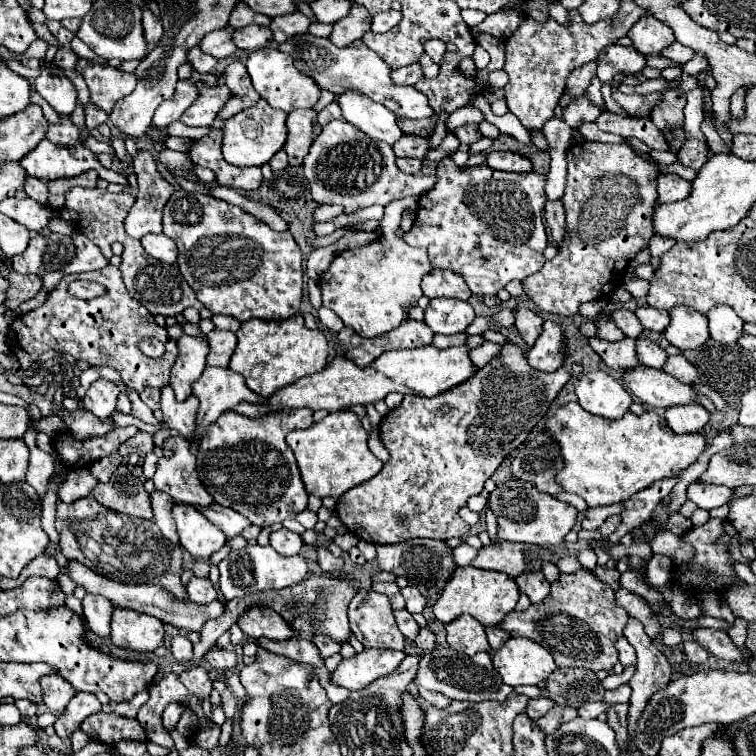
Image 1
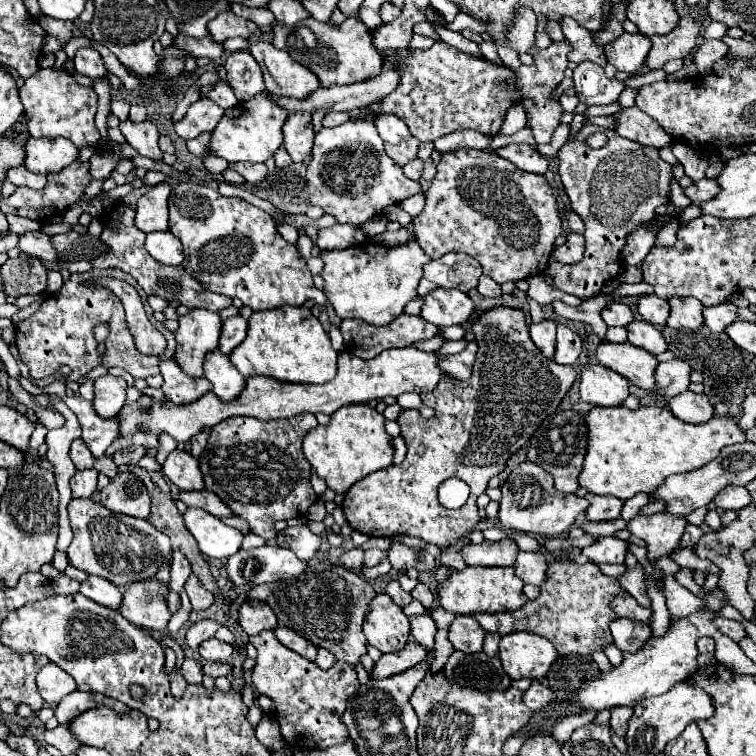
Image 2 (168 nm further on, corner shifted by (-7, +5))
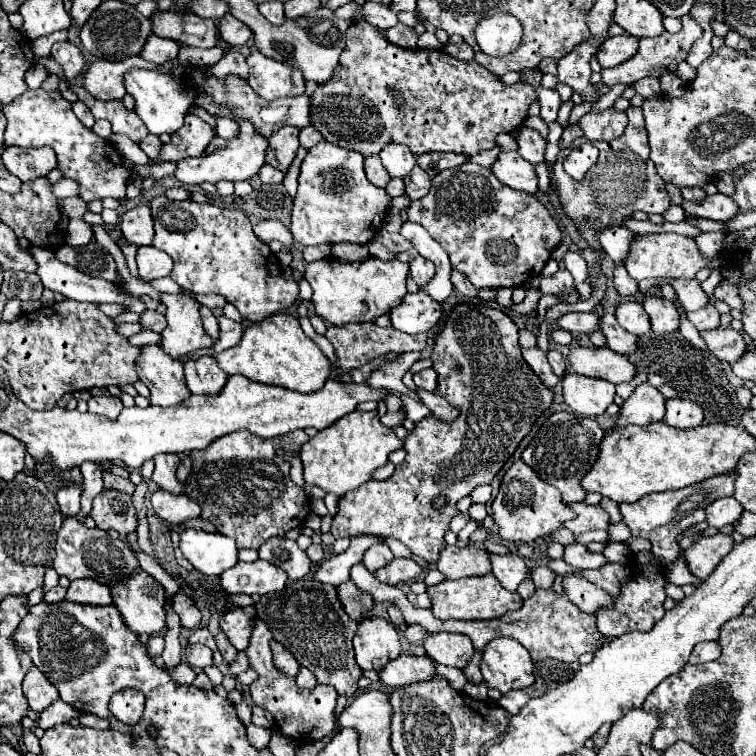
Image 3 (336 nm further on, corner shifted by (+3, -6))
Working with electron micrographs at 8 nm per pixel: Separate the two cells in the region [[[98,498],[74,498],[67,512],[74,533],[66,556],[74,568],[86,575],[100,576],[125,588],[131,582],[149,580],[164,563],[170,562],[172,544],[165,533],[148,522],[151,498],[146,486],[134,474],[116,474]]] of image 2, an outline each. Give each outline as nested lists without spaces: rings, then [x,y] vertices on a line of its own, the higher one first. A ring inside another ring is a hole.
[[[128,471],[111,478],[97,496],[100,504],[115,514],[144,520],[150,516],[151,498],[146,486]]]
[[[96,498],[71,499],[67,509],[74,535],[66,556],[71,566],[86,575],[100,576],[125,588],[131,582],[154,578],[160,566],[170,562],[170,538],[147,519],[115,514]]]

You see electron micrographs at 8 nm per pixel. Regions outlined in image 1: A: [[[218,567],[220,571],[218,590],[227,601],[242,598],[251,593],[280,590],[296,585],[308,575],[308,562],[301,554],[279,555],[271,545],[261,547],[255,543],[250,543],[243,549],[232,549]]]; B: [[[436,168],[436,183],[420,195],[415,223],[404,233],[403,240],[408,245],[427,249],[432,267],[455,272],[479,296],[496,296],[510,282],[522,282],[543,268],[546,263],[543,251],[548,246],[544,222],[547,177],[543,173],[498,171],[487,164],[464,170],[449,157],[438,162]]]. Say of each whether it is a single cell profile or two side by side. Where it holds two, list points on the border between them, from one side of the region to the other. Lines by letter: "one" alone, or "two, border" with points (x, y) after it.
A: one
B: one

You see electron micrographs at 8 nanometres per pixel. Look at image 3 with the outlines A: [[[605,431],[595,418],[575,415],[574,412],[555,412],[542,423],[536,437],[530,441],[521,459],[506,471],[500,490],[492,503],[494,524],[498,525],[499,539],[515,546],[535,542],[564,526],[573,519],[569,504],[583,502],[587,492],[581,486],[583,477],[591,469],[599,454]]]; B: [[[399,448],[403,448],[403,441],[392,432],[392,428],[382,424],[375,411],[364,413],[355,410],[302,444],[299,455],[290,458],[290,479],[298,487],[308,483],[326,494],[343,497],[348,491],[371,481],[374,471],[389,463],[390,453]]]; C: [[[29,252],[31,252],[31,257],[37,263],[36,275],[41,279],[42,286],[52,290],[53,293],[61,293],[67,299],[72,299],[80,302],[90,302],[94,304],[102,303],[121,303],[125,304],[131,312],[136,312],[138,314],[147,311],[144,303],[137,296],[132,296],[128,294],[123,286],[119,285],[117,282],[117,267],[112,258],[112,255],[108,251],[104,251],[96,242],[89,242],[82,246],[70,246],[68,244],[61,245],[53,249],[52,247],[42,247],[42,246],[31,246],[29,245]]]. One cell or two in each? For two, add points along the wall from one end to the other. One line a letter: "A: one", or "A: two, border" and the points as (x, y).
A: two, border (521, 457), (540, 478), (551, 484), (560, 493), (560, 498), (568, 505)
B: two, border (299, 455), (302, 476), (306, 483)
C: two, border (54, 249), (54, 255), (61, 262), (78, 268), (87, 274), (116, 282)

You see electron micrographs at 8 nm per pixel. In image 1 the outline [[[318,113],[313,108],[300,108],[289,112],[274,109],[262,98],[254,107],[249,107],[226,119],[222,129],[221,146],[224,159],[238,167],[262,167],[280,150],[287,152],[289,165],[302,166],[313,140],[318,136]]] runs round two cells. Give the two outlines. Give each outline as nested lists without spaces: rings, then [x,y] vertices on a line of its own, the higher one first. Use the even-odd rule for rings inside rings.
[[[261,98],[254,107],[226,119],[221,146],[224,159],[238,167],[262,167],[264,163],[268,163],[287,142],[287,116],[282,109],[274,109]]]
[[[313,108],[295,109],[287,116],[287,142],[283,150],[287,152],[289,165],[302,166],[313,140],[318,136],[318,113]]]

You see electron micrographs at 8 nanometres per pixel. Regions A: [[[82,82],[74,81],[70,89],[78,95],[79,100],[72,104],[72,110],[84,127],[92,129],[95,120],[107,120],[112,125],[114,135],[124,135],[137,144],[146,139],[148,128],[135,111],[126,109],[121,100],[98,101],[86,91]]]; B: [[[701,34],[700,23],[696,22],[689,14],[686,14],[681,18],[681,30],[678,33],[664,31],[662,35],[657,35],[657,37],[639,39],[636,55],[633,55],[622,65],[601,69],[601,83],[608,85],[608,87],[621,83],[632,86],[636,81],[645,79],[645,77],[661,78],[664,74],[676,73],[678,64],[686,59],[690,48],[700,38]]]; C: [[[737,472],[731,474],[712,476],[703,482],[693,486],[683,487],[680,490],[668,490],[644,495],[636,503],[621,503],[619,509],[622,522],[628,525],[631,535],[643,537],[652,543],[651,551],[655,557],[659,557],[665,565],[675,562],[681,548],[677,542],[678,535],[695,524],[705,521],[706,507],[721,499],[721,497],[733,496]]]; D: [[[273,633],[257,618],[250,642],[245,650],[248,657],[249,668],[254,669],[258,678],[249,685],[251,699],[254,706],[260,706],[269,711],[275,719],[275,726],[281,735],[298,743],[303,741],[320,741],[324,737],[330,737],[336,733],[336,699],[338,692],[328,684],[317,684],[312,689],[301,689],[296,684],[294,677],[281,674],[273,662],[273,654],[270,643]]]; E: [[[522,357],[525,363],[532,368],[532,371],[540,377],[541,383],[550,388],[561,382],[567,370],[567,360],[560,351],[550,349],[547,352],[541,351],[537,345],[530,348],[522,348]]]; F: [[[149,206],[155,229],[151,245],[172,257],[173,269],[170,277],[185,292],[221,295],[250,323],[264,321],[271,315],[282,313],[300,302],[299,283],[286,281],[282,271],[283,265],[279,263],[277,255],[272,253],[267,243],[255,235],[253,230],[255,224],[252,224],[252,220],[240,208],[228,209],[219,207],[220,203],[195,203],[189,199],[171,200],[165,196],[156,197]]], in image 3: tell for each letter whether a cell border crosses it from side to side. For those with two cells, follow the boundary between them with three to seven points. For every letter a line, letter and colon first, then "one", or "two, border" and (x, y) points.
A: two, border (78, 100), (87, 107), (94, 120)
B: one
C: one
D: one
E: two, border (547, 352), (548, 364), (551, 370), (560, 378)
F: one

